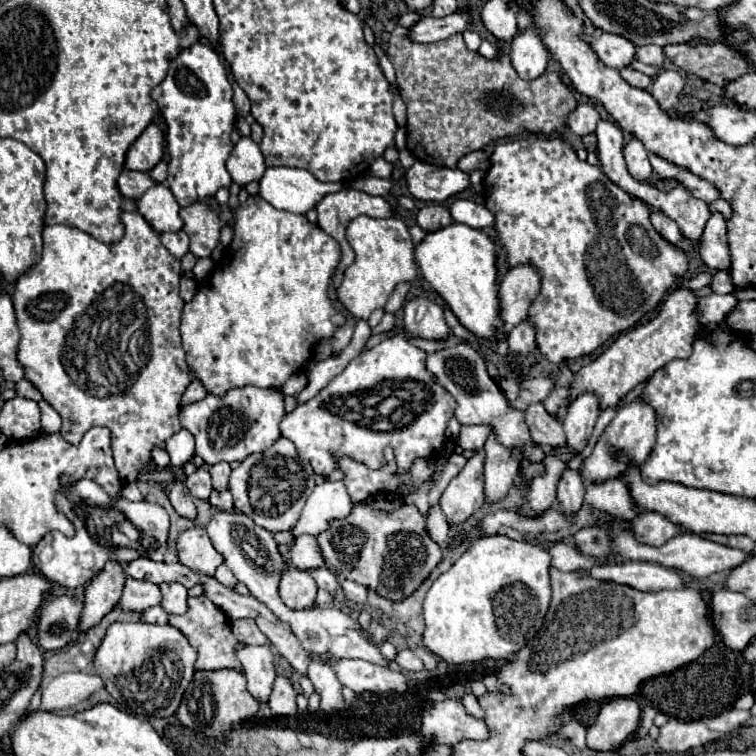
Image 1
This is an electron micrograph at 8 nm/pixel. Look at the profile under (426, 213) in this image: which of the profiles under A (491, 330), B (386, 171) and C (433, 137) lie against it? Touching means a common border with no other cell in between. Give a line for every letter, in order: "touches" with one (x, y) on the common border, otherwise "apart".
A: touches (439, 229)
B: apart
C: apart

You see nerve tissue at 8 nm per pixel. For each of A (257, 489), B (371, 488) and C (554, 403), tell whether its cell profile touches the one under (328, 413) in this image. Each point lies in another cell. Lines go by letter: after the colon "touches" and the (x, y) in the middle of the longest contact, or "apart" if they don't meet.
A: touches (299, 454)
B: touches (379, 467)
C: apart

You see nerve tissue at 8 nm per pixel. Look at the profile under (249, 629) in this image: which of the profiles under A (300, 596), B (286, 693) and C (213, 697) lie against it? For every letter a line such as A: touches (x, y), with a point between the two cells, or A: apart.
A: apart
B: apart
C: apart

